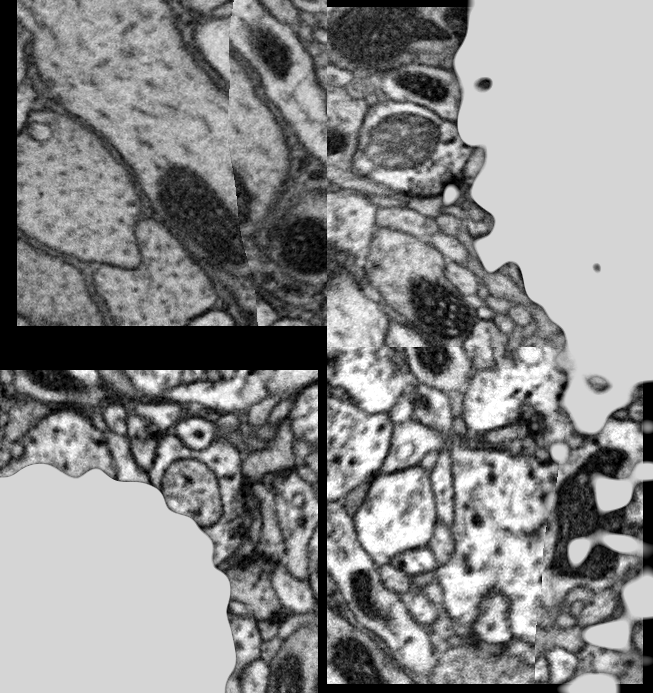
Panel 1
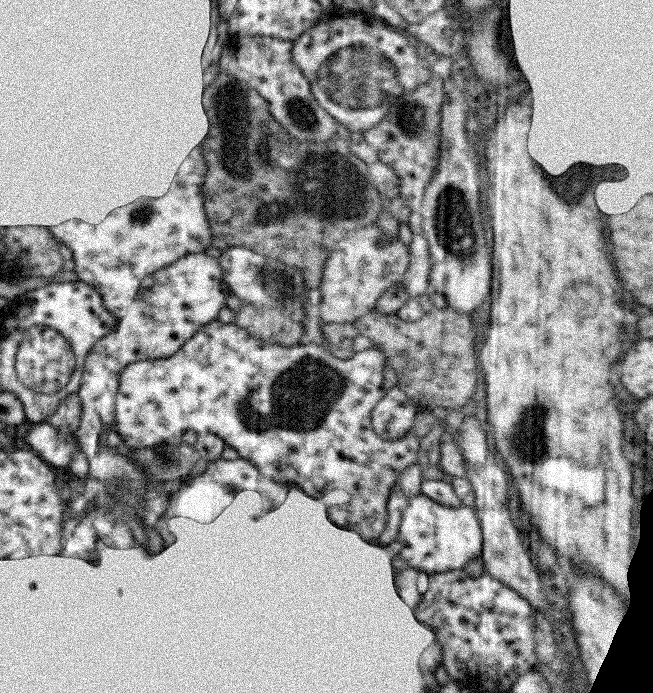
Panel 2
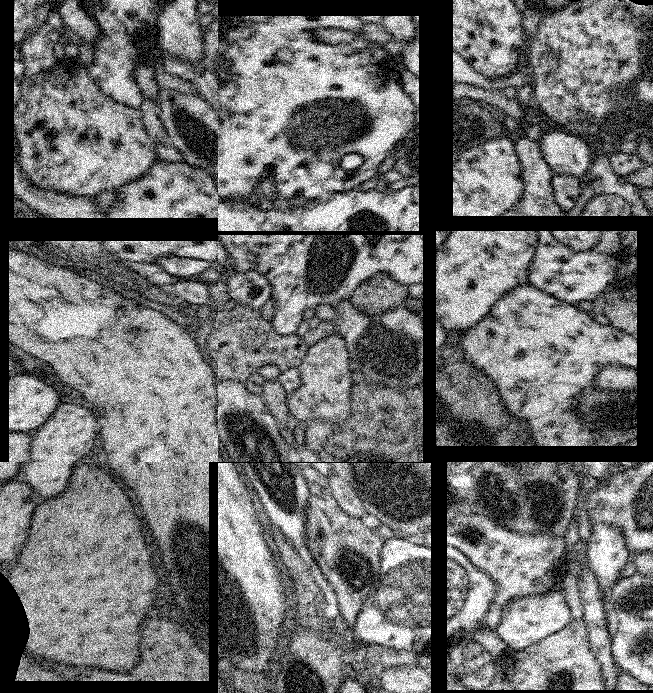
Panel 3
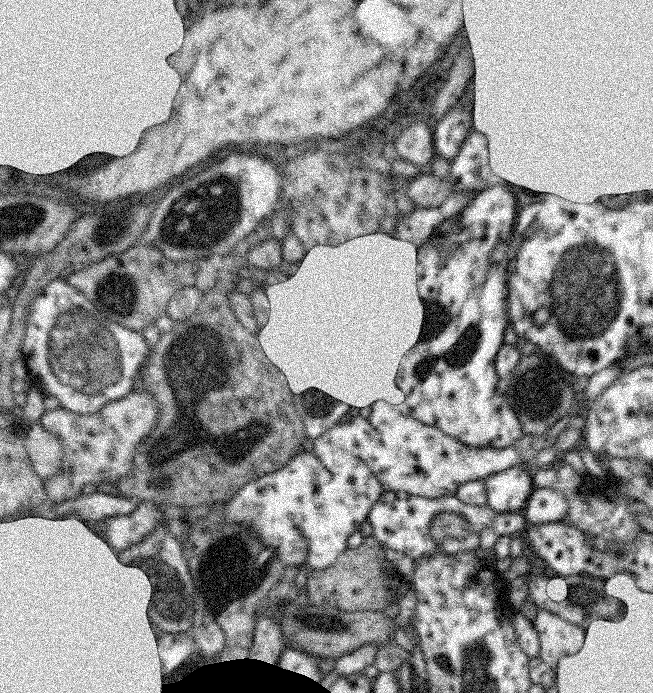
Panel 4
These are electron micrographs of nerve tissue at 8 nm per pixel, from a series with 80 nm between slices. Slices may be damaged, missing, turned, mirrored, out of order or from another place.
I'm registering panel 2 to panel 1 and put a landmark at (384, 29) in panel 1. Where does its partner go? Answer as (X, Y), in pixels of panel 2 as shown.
(307, 190)

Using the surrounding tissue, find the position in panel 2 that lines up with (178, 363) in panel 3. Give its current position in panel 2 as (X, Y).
(512, 381)

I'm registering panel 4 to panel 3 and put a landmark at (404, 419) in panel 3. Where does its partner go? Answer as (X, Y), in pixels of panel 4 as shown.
(272, 398)

